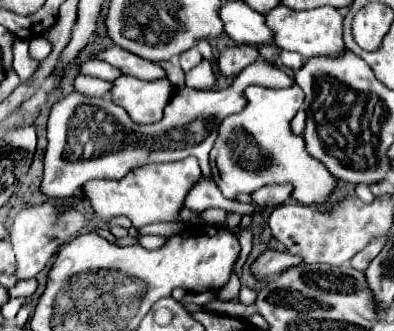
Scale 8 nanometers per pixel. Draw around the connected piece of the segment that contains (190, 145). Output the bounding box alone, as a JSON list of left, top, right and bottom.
[40,60,292,200]

